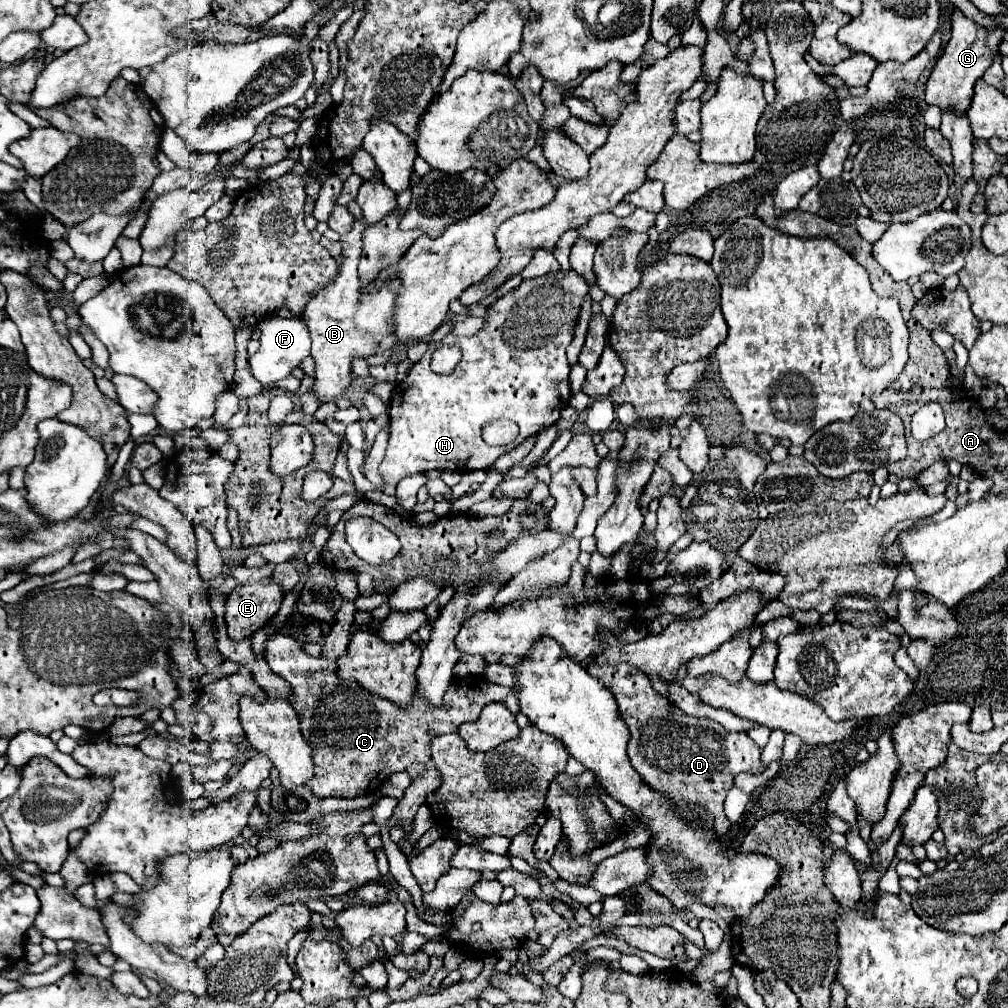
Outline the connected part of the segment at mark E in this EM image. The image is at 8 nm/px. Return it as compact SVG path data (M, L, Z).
M274 576L232 590L226 598L226 626L230 638L250 638L278 612L282 598L284 590Z

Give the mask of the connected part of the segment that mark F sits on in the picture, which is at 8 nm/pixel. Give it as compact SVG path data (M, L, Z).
M270 316L256 326L260 330L260 348L254 356L248 358L248 364L252 368L252 374L262 382L274 386L278 380L290 376L294 368L300 366L300 362L310 356L310 332L306 330L306 324L300 318L280 318L280 316Z

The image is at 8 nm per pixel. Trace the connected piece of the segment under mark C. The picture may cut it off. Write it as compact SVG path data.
M272 634L266 642L266 662L270 670L278 676L282 676L290 684L290 702L300 718L300 730L304 740L312 748L312 758L316 766L316 774L306 786L310 792L318 798L356 798L366 796L374 792L378 786L382 786L394 772L400 772L400 762L382 762L382 758L390 752L400 752L400 748L406 746L410 738L436 738L440 734L458 732L460 724L478 720L478 714L488 702L502 702L510 688L486 682L484 676L472 676L472 678L454 678L450 684L450 690L444 694L442 706L430 706L426 698L422 698L422 692L416 690L412 702L408 706L398 706L382 696L376 696L362 688L354 680L340 680L336 664L328 659L310 656L304 652L302 644L298 644L294 638L286 634Z

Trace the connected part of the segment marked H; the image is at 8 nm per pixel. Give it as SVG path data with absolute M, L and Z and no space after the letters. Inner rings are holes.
M558 270L558 272L550 272L550 274L544 274L544 276L538 276L538 278L530 278L530 280L522 280L520 286L516 290L510 290L508 294L504 294L502 298L498 298L494 304L490 304L486 310L486 318L484 318L484 326L480 328L478 334L470 336L470 338L454 338L450 340L450 334L442 340L442 344L454 344L462 350L462 360L458 362L454 374L450 376L440 376L440 374L434 374L430 370L430 356L434 352L434 342L430 342L430 348L428 352L422 356L420 362L416 362L412 366L412 370L408 372L406 380L402 384L398 384L392 392L392 398L390 398L390 440L388 440L388 448L386 448L386 456L380 464L380 476L386 484L392 484L396 486L400 482L400 478L408 476L408 474L416 474L416 472L426 472L426 470L458 470L458 472L464 472L464 470L484 470L484 468L490 468L494 464L494 460L506 452L510 452L512 448L516 448L520 442L524 442L524 438L528 436L534 436L538 432L542 432L544 428L552 426L558 422L560 418L560 412L562 408L568 406L568 400L570 400L570 382L568 382L568 374L570 374L570 364L566 360L566 346L572 342L574 338L574 328L576 328L576 322L578 322L578 316L580 316L580 308L582 308L582 302L588 298L590 294L590 284L586 282L584 276L580 276L576 270ZM498 418L508 418L508 420L514 420L518 426L520 426L520 434L518 438L508 444L508 446L488 446L484 440L482 440L482 428L492 422L492 420L498 420Z

